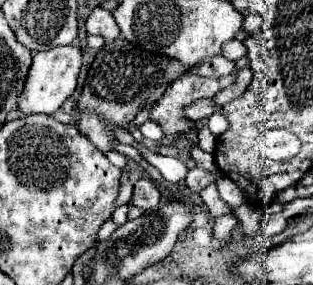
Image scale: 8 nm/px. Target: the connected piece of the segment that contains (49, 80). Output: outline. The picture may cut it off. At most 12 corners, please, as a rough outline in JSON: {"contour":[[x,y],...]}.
{"contour":[[37,53],[21,89],[21,115],[53,115],[73,95],[83,53]]}

